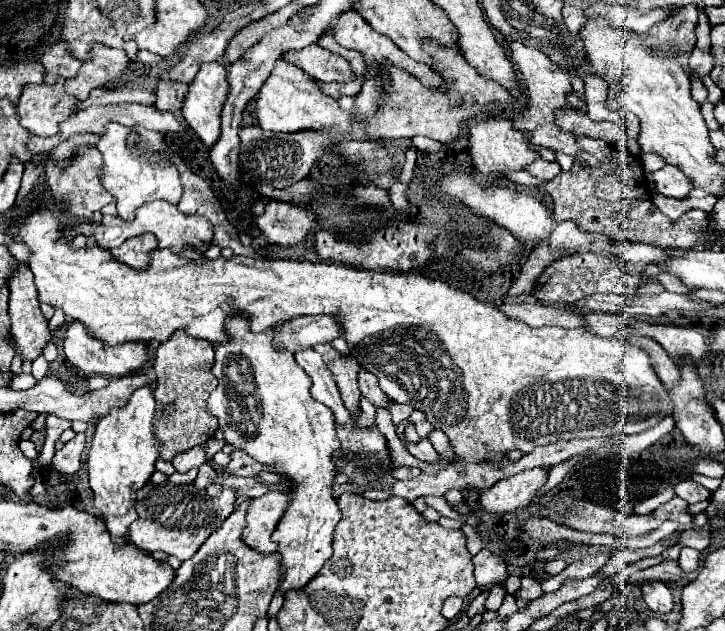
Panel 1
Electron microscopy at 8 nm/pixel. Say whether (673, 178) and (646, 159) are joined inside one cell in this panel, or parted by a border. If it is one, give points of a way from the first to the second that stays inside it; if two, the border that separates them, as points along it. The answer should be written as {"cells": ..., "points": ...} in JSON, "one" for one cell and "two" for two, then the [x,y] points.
{"cells":"two","points":[[651,174],[654,173],[654,171],[660,171],[660,169],[662,169],[662,167],[665,167],[667,164]]}

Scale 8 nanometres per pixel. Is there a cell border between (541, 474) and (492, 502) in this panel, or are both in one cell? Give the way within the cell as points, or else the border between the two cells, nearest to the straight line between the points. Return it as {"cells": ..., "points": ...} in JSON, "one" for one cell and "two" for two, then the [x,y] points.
{"cells":"one","points":[[516,487],[494,504]]}

